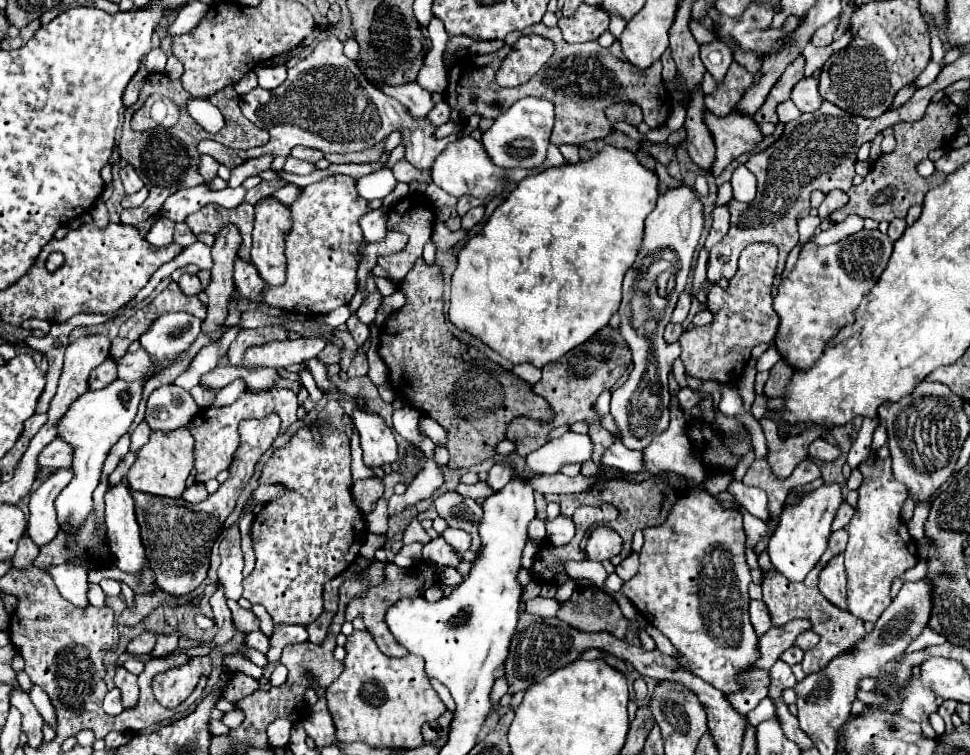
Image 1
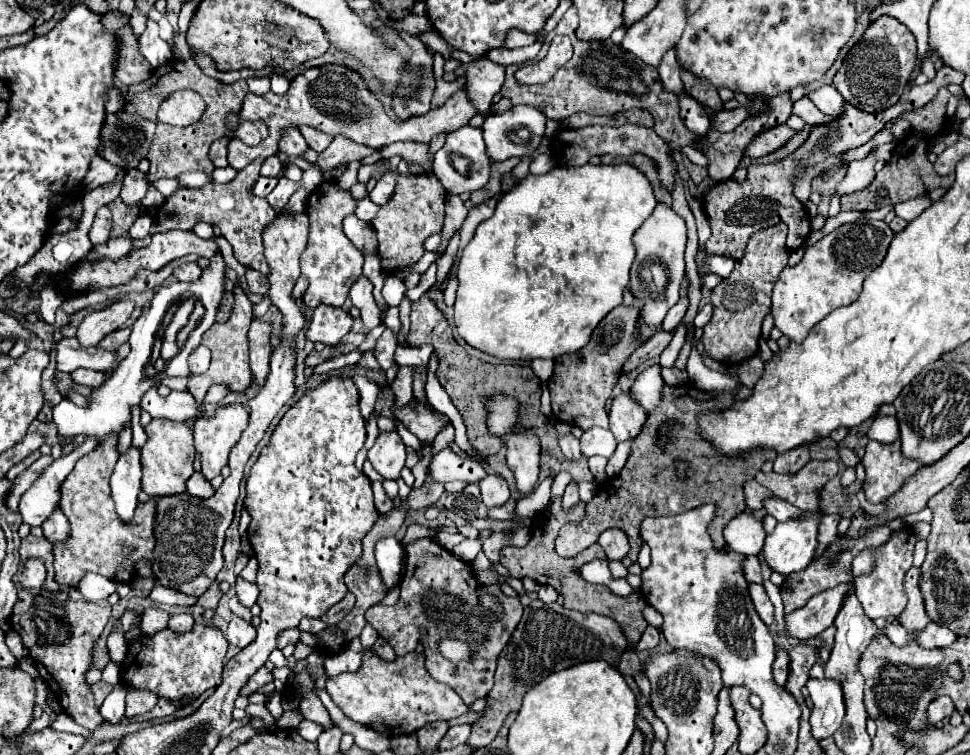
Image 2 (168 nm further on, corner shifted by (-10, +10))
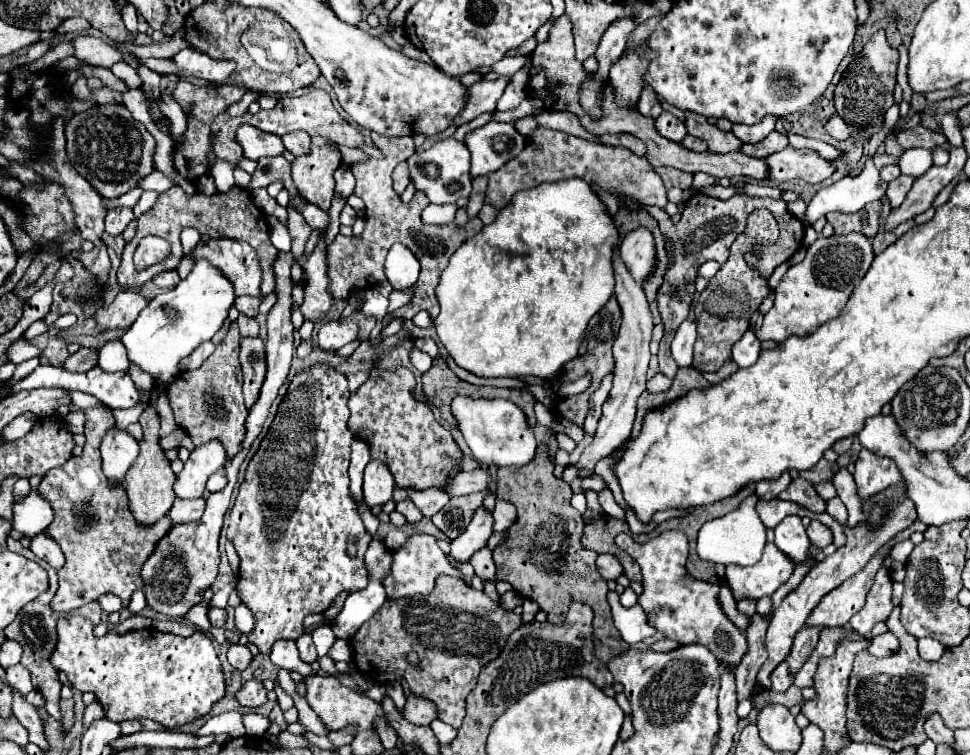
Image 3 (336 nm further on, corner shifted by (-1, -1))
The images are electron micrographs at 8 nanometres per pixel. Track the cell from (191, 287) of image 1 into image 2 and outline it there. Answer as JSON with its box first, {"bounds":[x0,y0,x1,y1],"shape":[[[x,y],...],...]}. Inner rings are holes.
{"bounds":[173,262,201,282],"shape":[[[191,262],[191,264],[183,264],[183,266],[175,268],[173,276],[181,282],[191,282],[191,280],[197,280],[199,272],[201,272],[201,268],[197,266],[197,262]]]}

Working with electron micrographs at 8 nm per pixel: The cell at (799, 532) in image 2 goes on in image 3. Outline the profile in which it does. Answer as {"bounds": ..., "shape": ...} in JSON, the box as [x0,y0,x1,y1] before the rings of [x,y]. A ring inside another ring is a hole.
{"bounds":[726,543,796,599],"shape":[[[766,543],[762,559],[756,565],[728,565],[726,581],[736,599],[760,599],[764,595],[772,595],[778,587],[782,587],[790,579],[794,567],[796,565],[788,555],[784,555],[774,543]]]}

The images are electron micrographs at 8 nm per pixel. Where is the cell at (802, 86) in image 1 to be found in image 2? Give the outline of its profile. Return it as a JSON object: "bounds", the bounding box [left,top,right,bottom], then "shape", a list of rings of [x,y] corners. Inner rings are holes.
{"bounds":[809,86,845,118],"shape":[[[823,86],[815,92],[809,94],[809,98],[813,100],[813,104],[823,112],[823,114],[829,114],[833,118],[841,116],[843,114],[843,106],[845,106],[845,100],[843,96],[833,88],[833,86]]]}

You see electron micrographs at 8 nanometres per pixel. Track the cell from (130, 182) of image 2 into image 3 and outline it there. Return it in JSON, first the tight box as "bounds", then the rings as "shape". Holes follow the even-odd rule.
{"bounds":[106,207,134,235],"shape":[[[114,207],[112,211],[108,211],[106,215],[106,233],[110,235],[120,235],[124,231],[124,227],[134,219],[132,209],[128,207]]]}

